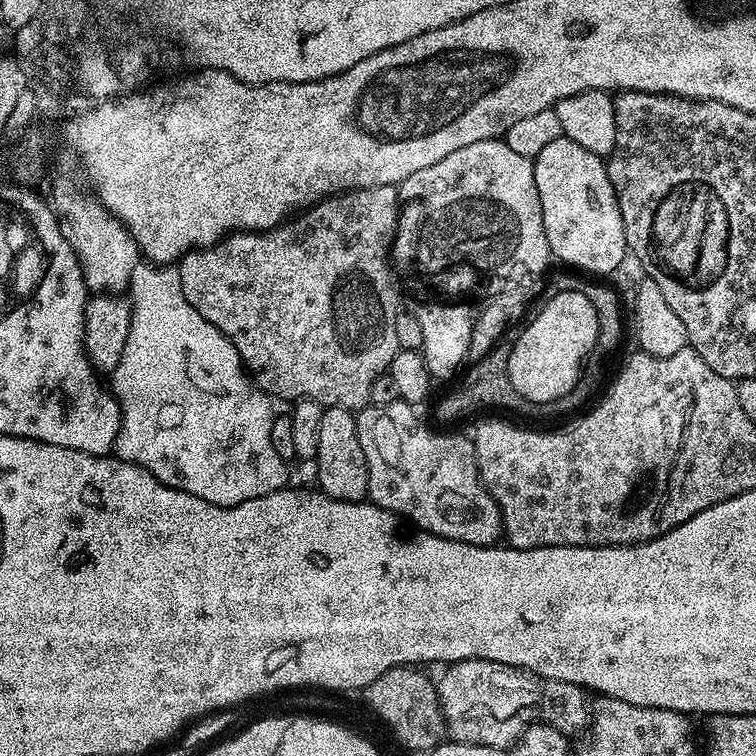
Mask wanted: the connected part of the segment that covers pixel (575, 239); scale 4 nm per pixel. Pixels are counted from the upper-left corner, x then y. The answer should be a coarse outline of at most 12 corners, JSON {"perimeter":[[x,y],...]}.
{"perimeter":[[559,136],[534,157],[553,257],[615,273],[628,252],[605,161]]}

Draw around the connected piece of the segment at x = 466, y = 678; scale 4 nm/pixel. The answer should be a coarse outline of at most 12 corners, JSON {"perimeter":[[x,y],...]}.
{"perimeter":[[489,660],[443,672],[447,735],[508,750],[532,724],[569,738],[590,696]]}

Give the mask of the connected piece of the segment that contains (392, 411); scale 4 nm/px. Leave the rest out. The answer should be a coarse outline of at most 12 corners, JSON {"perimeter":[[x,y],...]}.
{"perimeter":[[403,400],[355,413],[368,496],[421,532],[487,544],[504,519],[471,439]]}

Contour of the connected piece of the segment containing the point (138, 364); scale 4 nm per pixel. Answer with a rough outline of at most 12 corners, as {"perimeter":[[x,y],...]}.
{"perimeter":[[142,262],[115,455],[223,508],[285,487],[273,401]]}

